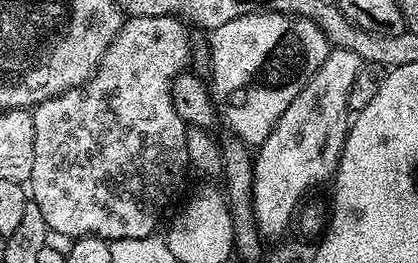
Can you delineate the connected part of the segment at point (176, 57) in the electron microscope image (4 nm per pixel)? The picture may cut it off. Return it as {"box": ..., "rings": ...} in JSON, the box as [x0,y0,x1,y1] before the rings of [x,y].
{"box":[30,17,194,243],"rings":[[[128,17],[120,28],[120,34],[116,36],[112,46],[100,60],[96,73],[87,83],[78,89],[71,89],[62,95],[46,99],[41,105],[35,106],[31,110],[34,119],[34,171],[30,182],[30,201],[31,204],[38,207],[38,211],[42,211],[42,216],[46,218],[49,229],[73,239],[103,237],[109,243],[118,239],[142,239],[153,236],[157,232],[156,224],[160,221],[160,213],[166,212],[171,207],[176,192],[184,185],[184,176],[188,171],[190,172],[186,147],[189,126],[185,125],[183,119],[178,115],[178,111],[174,111],[174,99],[172,98],[172,82],[189,68],[190,58],[194,53],[194,48],[192,49],[191,43],[188,42],[187,31],[189,32],[185,22],[179,17]]]}

